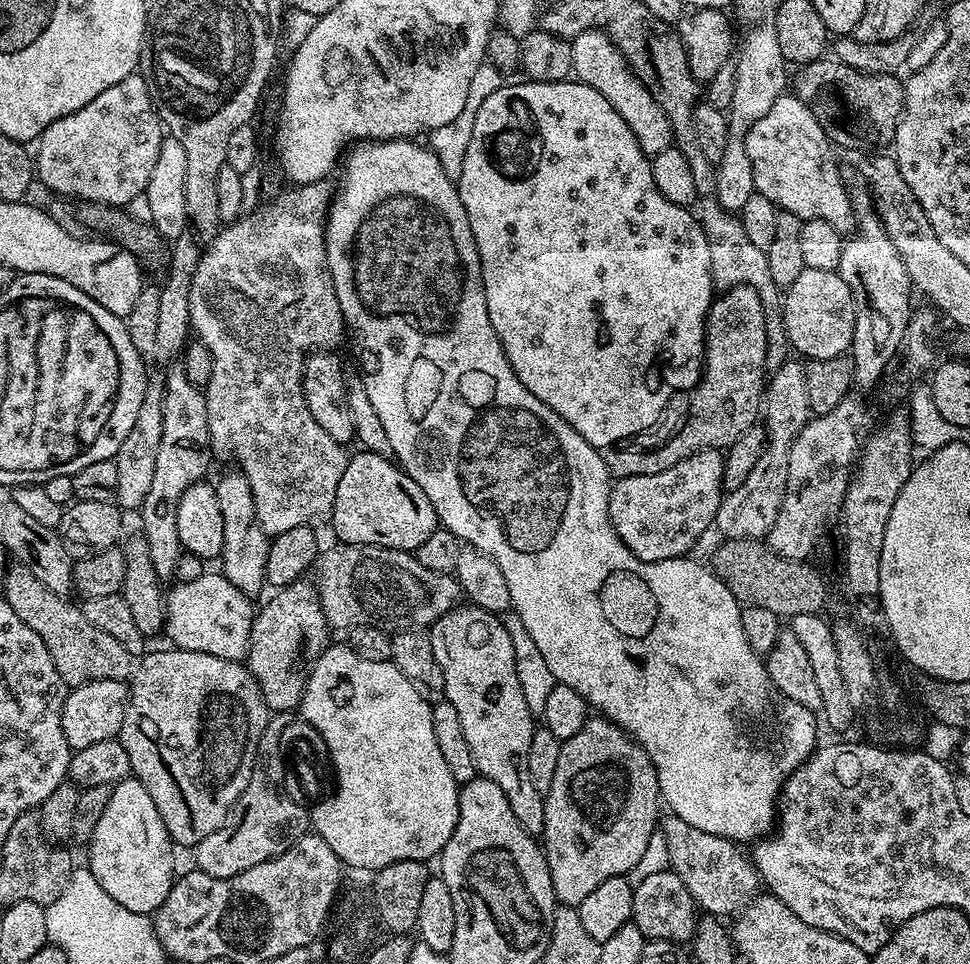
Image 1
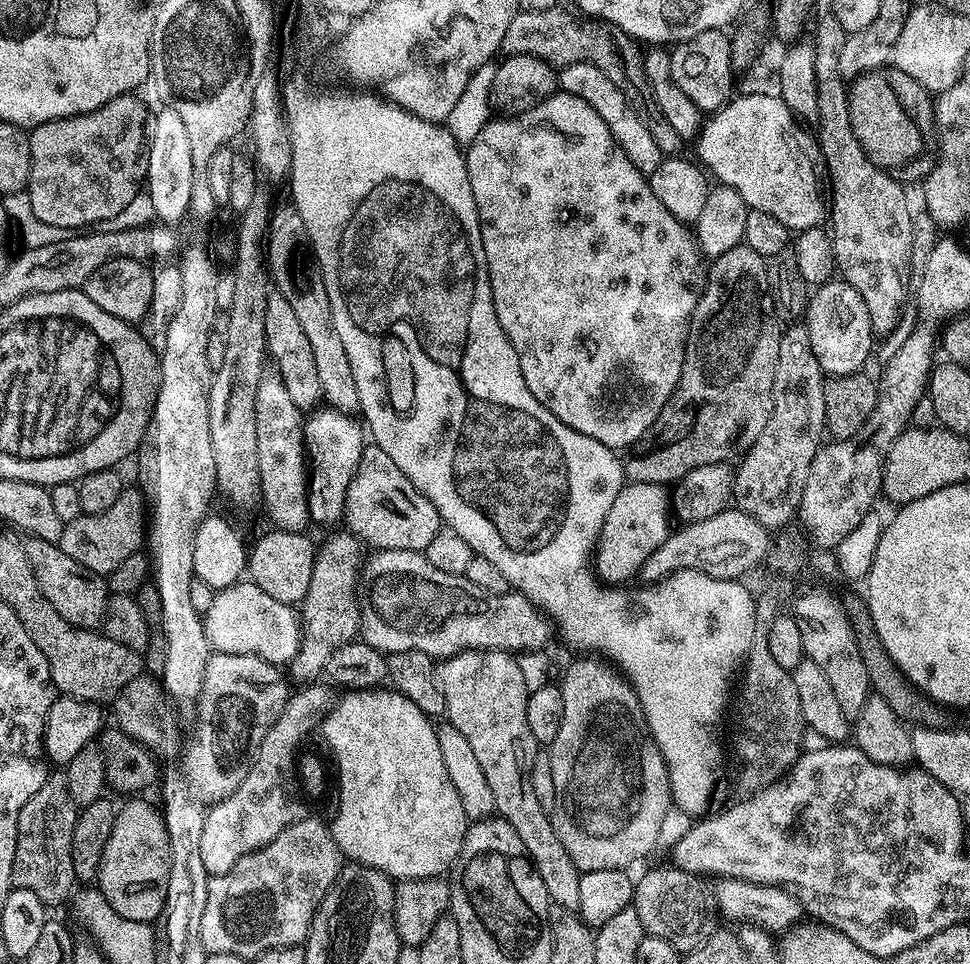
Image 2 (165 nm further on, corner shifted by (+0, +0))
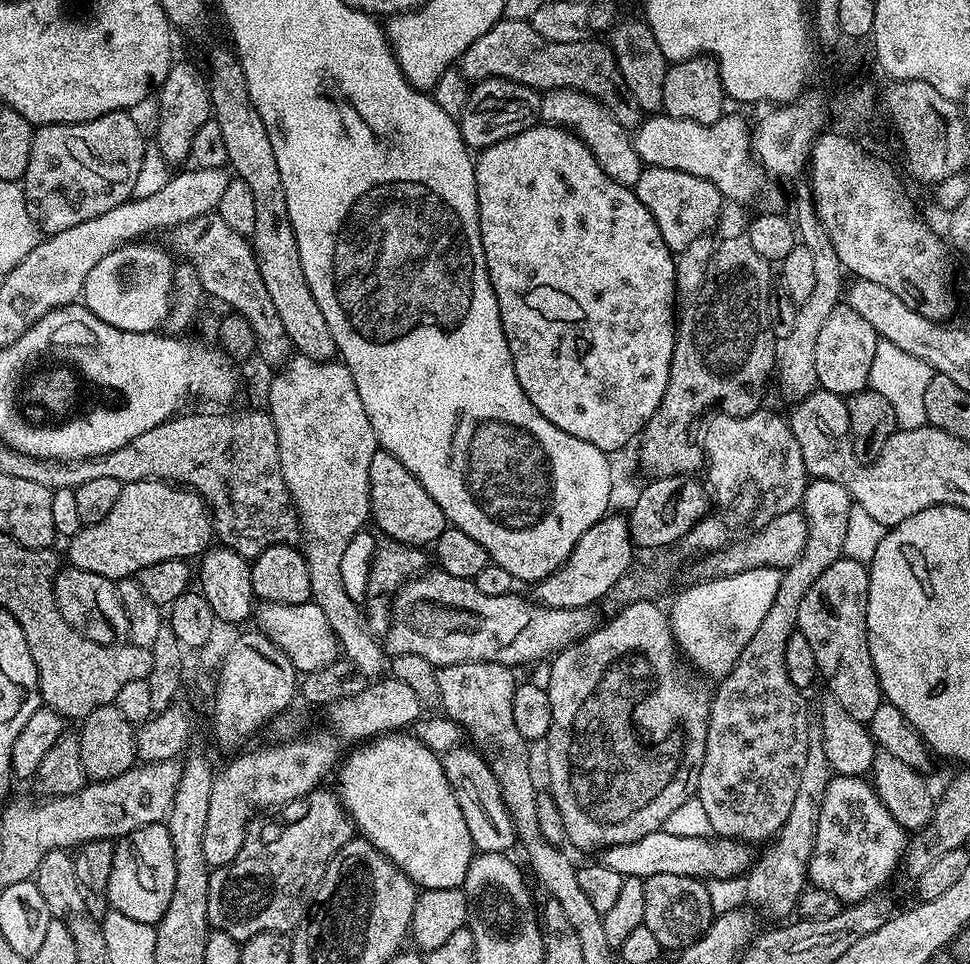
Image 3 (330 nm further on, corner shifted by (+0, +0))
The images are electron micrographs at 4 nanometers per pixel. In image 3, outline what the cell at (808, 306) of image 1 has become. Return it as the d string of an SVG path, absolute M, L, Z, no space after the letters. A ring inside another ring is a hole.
M847 302L837 304L834 310L830 310L830 318L826 318L818 333L818 346L814 346L814 370L818 370L817 385L843 398L865 391L869 387L875 347L880 340L874 326L870 326L870 322L866 322L866 318L858 314L858 310L851 308Z

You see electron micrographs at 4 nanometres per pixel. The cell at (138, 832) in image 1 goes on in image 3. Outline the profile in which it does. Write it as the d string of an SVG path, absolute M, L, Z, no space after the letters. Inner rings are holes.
M161 822L142 826L130 834L119 837L115 841L114 866L110 866L110 882L108 883L108 903L115 911L126 914L126 918L134 918L134 922L157 925L166 914L166 906L170 906L170 894L174 894L174 846L170 842L167 823Z

